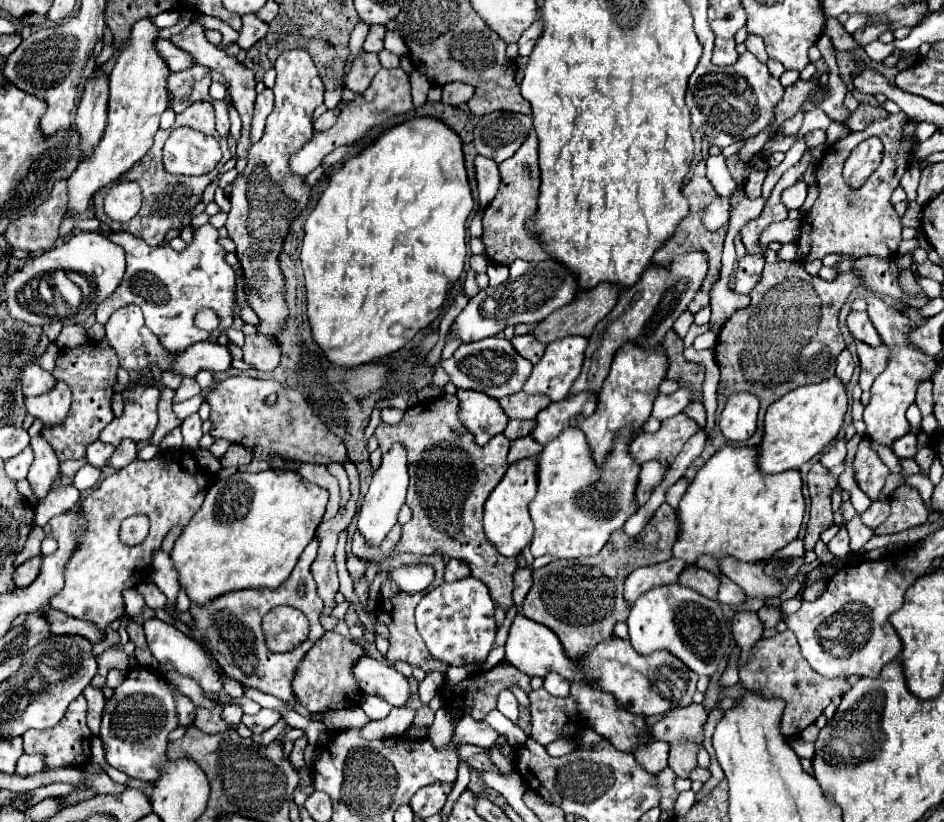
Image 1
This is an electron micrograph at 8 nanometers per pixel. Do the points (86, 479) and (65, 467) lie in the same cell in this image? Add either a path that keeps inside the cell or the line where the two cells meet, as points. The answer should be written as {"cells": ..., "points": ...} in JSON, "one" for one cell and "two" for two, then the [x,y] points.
{"cells":"two","points":[[73,478],[79,472],[80,468],[82,468],[84,465],[88,463]]}

